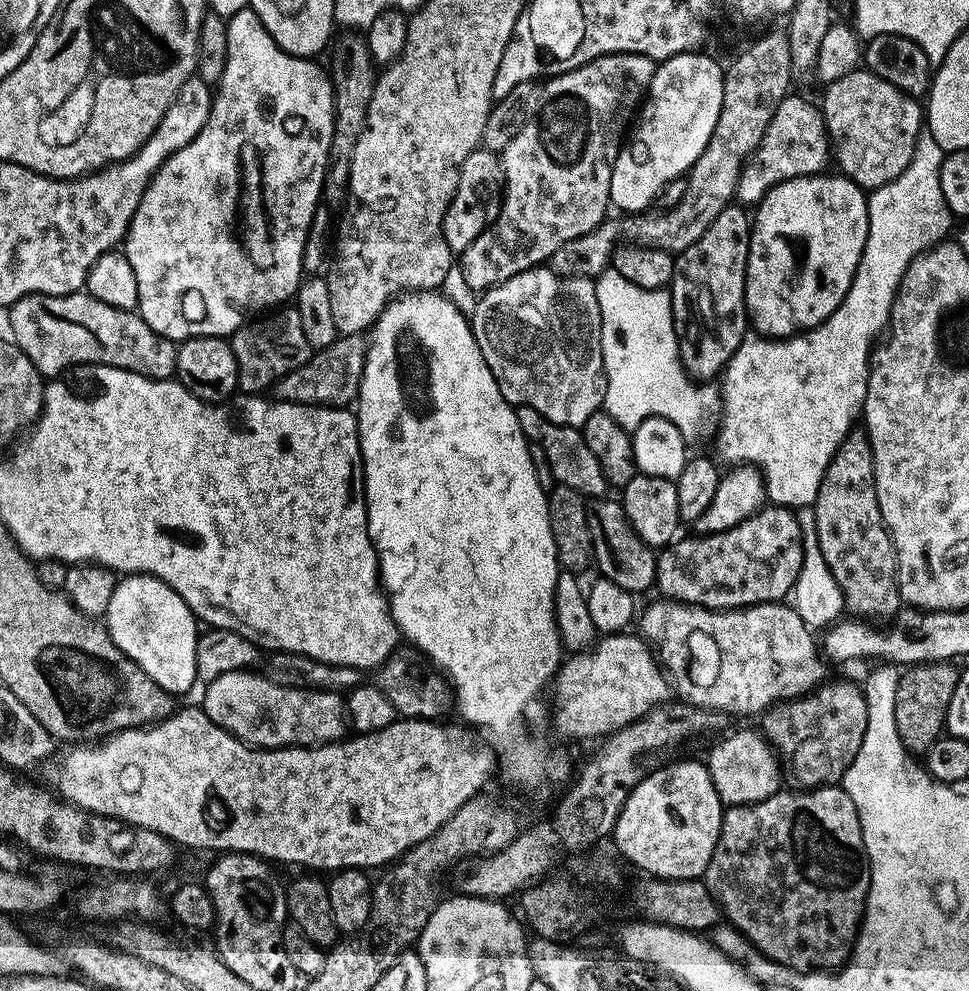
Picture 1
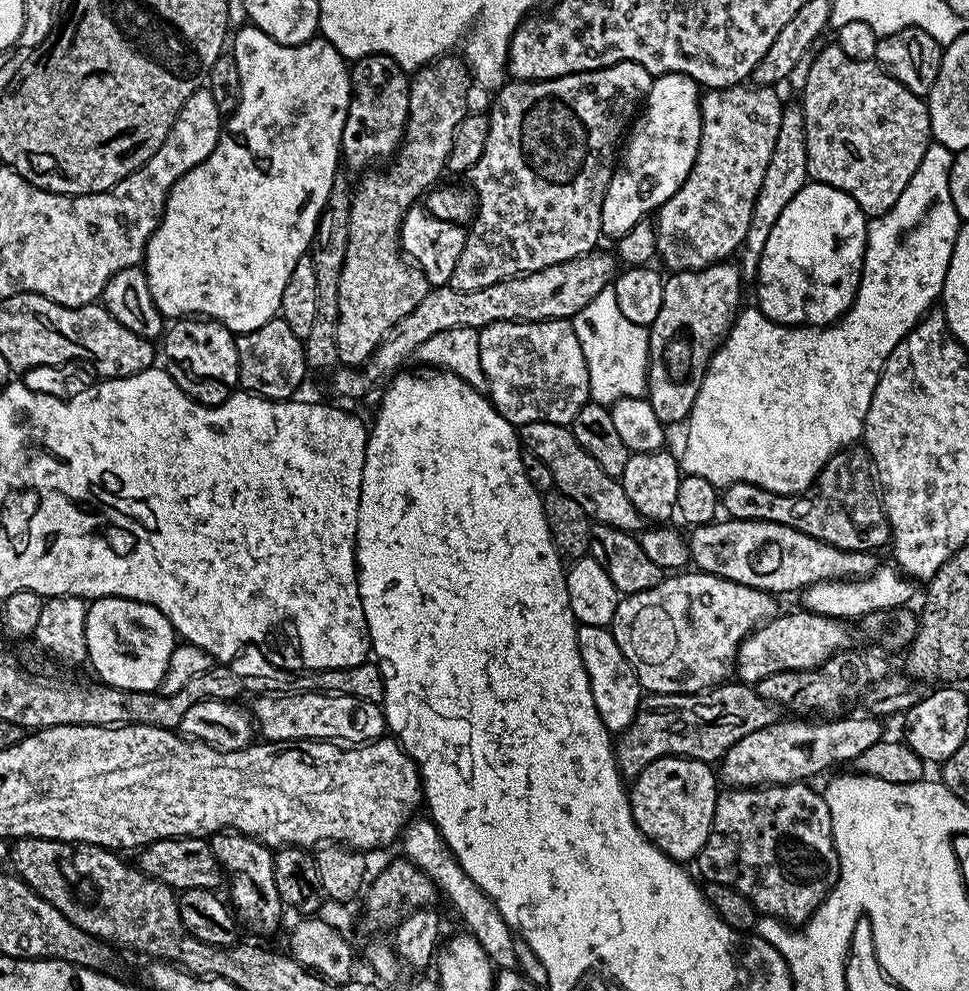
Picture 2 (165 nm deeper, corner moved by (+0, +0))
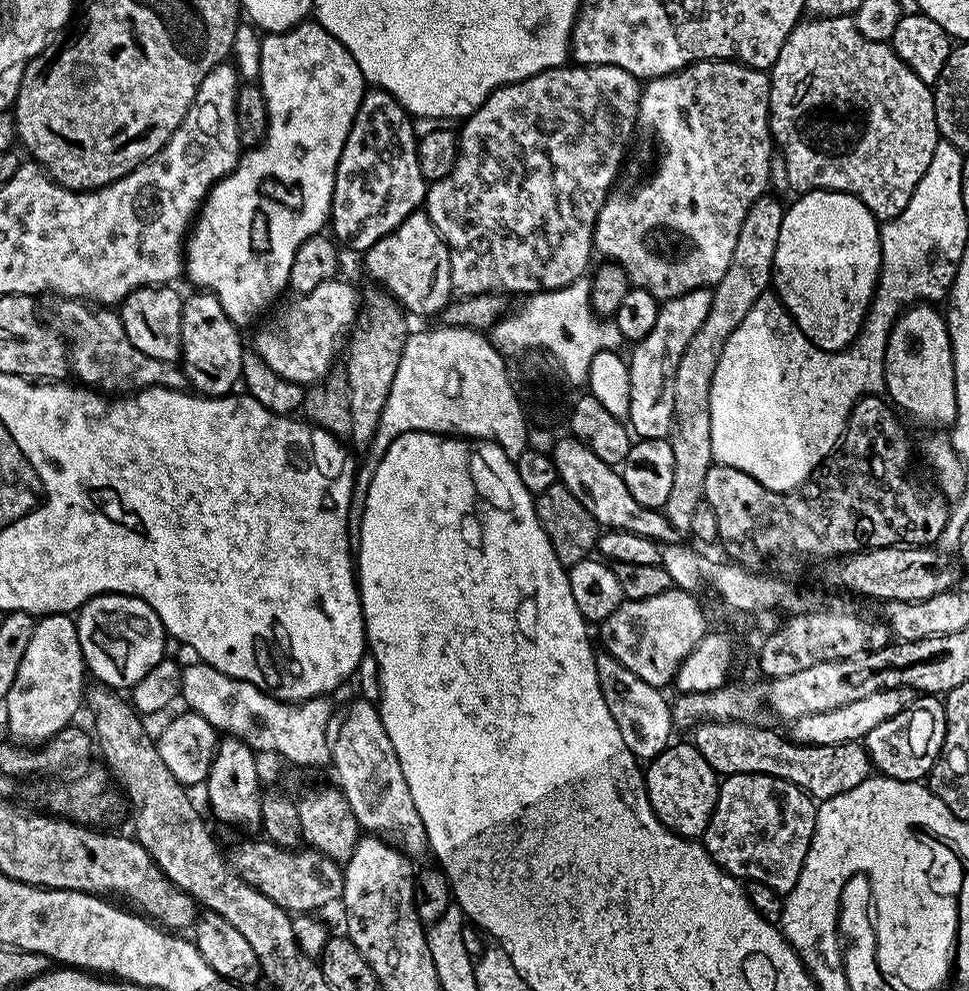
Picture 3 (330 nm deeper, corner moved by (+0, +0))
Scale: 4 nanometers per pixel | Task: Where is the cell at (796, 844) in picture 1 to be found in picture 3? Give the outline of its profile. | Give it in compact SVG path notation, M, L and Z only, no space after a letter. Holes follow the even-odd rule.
M739 772L723 777L719 785L714 814L702 837L709 858L731 876L757 880L787 894L806 862L817 805L798 786L766 774Z

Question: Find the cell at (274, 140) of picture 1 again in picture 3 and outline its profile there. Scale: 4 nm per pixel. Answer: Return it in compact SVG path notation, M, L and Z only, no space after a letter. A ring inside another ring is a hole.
M296 24L285 32L265 35L260 44L258 83L268 107L268 132L259 146L247 149L236 161L236 167L208 191L184 250L186 276L196 283L197 289L214 293L222 302L222 310L237 326L250 323L280 291L288 288L290 266L294 266L298 246L329 223L336 167L350 134L352 115L366 91L364 75L350 50L321 24Z

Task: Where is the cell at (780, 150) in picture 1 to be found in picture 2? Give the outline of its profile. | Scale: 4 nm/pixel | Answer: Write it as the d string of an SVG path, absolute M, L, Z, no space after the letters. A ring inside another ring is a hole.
M742 83L735 88L710 88L701 95L702 134L694 166L686 182L654 216L656 256L672 272L727 261L744 243L785 109L775 87L748 87Z

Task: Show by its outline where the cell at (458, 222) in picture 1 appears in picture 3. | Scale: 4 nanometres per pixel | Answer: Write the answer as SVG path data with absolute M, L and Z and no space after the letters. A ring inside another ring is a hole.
M417 210L401 222L390 234L386 234L368 251L362 260L368 272L386 289L405 313L416 316L432 316L440 312L454 296L450 274L450 254L444 235L428 220L427 211Z

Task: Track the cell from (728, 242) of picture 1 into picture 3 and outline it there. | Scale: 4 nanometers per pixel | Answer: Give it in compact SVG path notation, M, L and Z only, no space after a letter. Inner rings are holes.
M695 288L686 294L676 296L673 300L663 301L656 314L654 330L650 330L650 334L646 334L646 338L633 347L636 349L633 350L628 364L630 396L626 419L632 423L633 430L637 432L635 435L639 439L663 440L671 433L674 423L674 386L668 381L671 381L672 377L676 375L676 367L686 346L690 346L690 338L694 338L694 334L698 334L702 322L706 322L706 314L710 314L711 305L712 294L707 288Z

